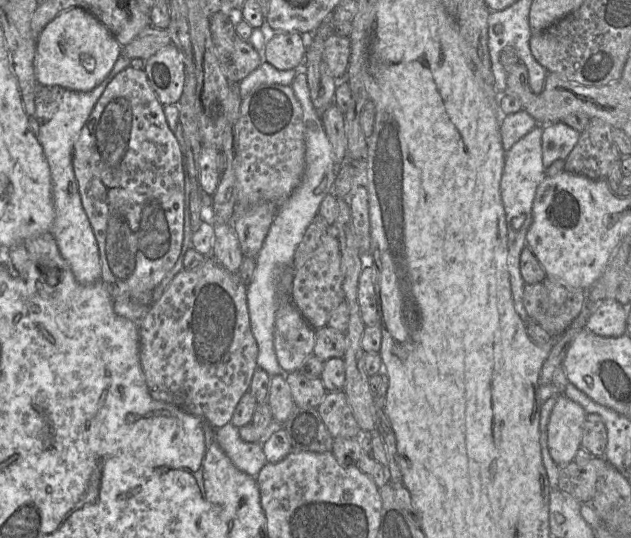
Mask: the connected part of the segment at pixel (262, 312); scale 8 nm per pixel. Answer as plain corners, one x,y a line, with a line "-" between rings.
298,70
291,87
296,99
299,101
303,111
303,121
305,127
305,169
300,184
293,191
291,196
279,207
278,212
270,226
261,250
256,256
256,267
252,280
247,286
247,306
250,317
250,326
252,334
258,346
257,367
265,370
270,377
285,373
279,366
274,349
274,330
276,313
280,301
279,279
283,270
292,268
294,254
297,246
303,239
304,233
318,214
319,206
327,194
330,194
332,185
337,175
338,165
334,159
333,151
327,134
321,122
320,115
315,110
310,97
310,90
307,82
306,74
303,70

